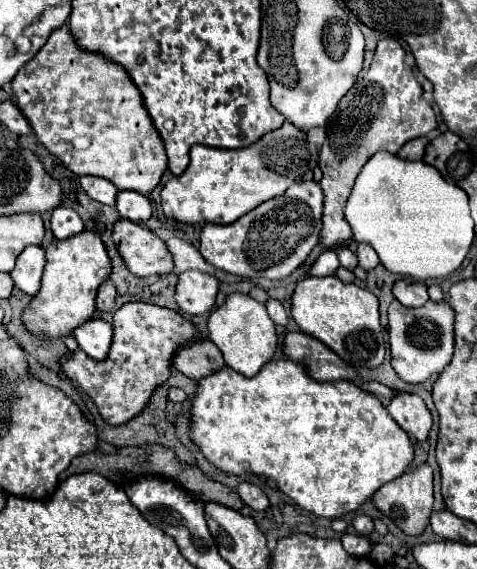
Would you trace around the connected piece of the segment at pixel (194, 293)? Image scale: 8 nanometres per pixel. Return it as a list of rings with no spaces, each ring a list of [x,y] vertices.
[[[186,271],[178,275],[174,299],[188,315],[202,315],[214,307],[218,293],[218,279],[202,271]]]

